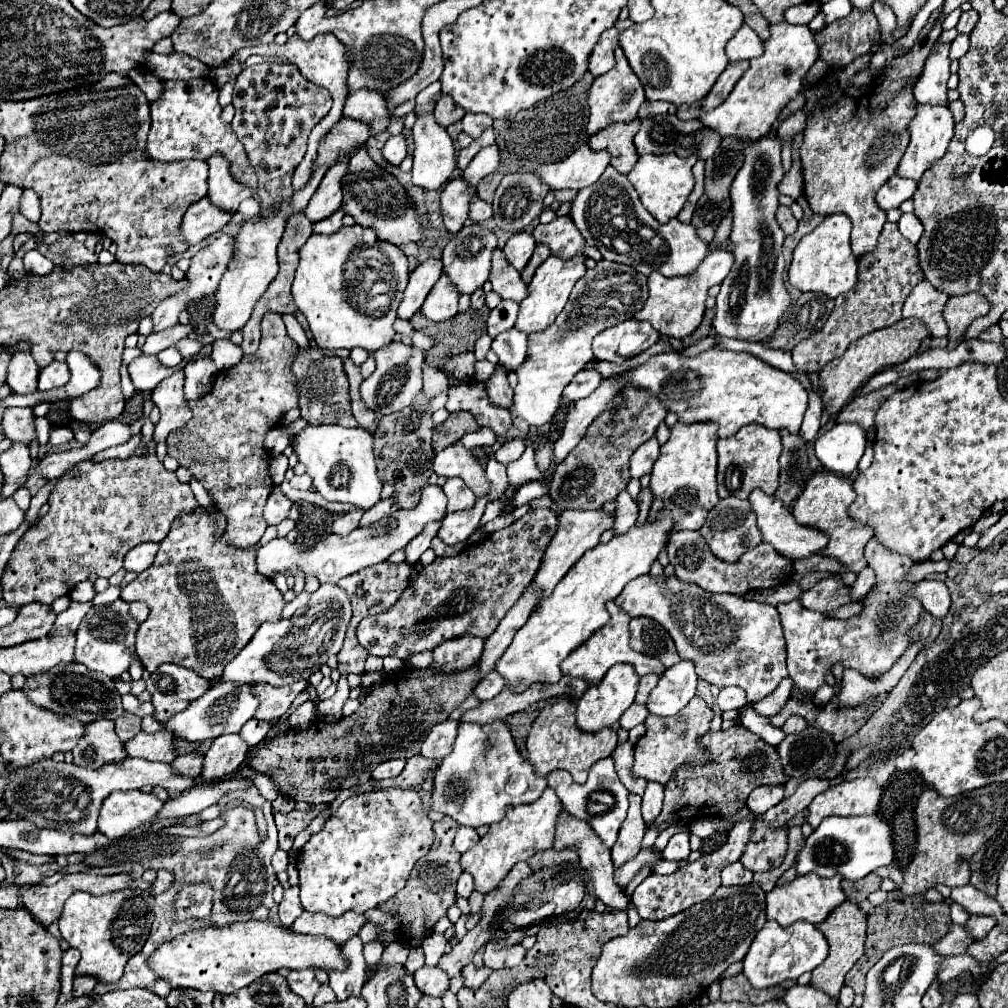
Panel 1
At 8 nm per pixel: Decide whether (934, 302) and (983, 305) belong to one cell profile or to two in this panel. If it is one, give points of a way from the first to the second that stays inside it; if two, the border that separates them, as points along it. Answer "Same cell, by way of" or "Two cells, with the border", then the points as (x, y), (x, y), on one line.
Two cells, with the border (947, 337), (948, 326), (946, 320), (943, 318), (943, 310), (945, 309), (945, 306), (947, 305), (947, 302), (949, 301), (950, 297)

